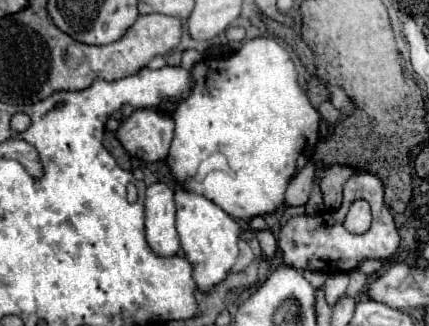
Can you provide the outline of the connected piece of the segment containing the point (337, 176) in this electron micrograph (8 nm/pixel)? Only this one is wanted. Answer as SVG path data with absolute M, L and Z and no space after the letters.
M331 166L331 168L319 168L317 172L321 172L319 176L319 188L325 200L325 208L327 210L337 210L341 204L341 192L343 192L343 184L347 182L347 178L353 174L351 168L347 166Z

